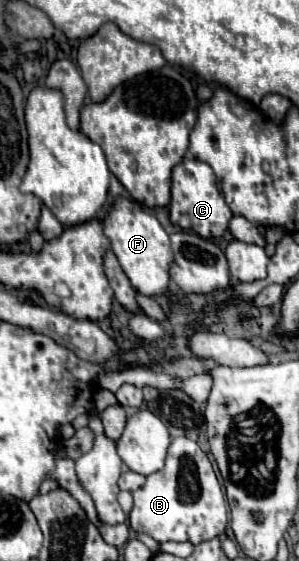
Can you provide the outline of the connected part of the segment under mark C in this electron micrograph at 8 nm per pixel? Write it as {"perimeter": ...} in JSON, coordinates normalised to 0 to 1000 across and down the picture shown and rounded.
{"perimeter":[[[612,283],[572,312],[572,358],[565,358],[565,390],[605,408],[632,408],[686,426],[732,426],[766,412],[766,394],[779,376],[759,369],[712,301],[666,283]]]}

